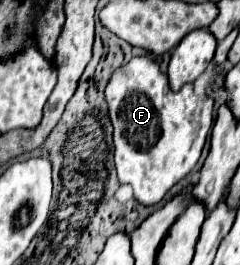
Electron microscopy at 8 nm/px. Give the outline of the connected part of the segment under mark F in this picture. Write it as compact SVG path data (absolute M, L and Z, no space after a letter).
M134 57L114 71L106 87L106 103L114 125L118 181L134 189L134 199L140 205L154 207L198 163L212 131L214 101L208 95L196 95L192 85L184 85L174 93L168 77L150 57Z

